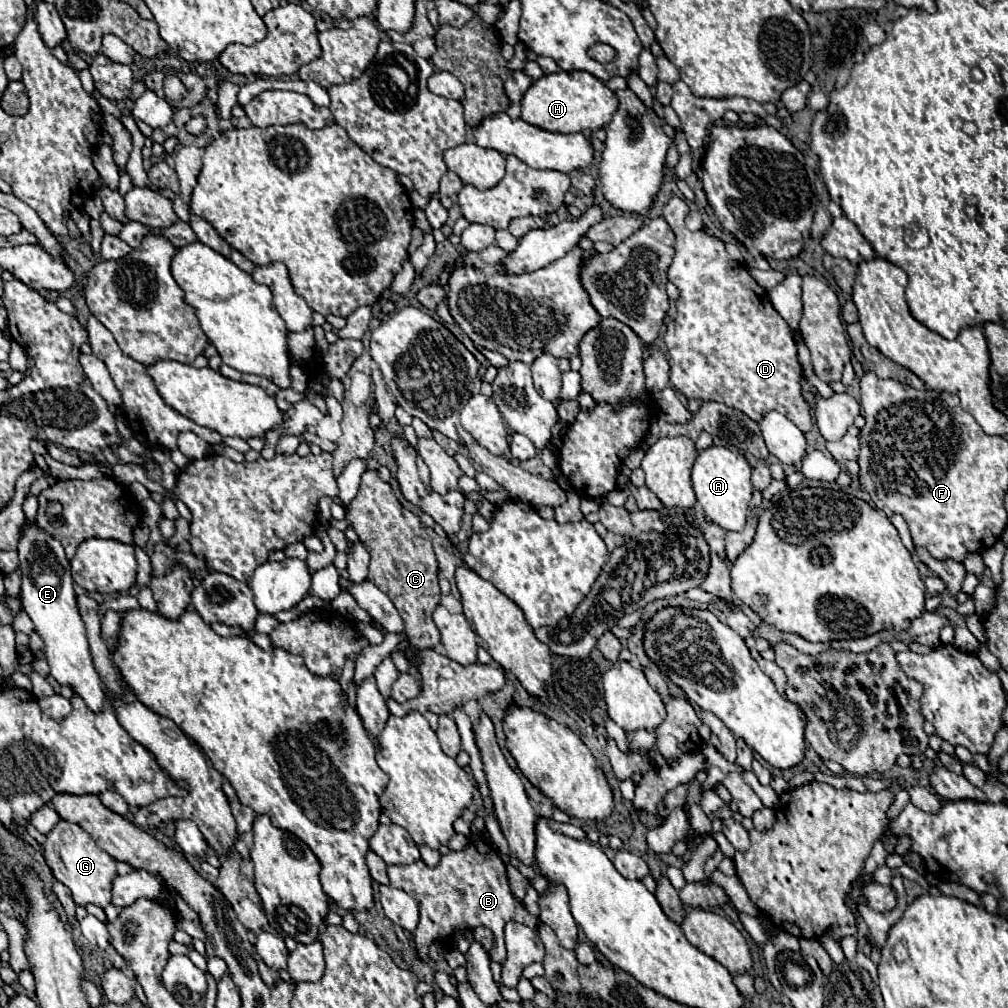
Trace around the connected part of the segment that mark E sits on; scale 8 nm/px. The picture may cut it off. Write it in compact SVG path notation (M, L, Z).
M25 520L25 524L21 526L17 554L23 578L21 602L25 612L33 620L37 634L45 642L45 660L51 668L51 676L59 684L71 686L71 690L79 694L93 712L99 712L103 708L105 690L89 654L85 624L77 610L77 594L73 588L71 566L65 558L61 542L39 528L35 520Z

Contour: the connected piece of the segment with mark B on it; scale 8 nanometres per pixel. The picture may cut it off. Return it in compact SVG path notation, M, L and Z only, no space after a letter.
M475 816L475 820L471 822L471 834L473 838L469 838L469 844L461 852L449 852L441 856L441 862L435 868L429 868L423 860L405 866L387 866L391 886L405 890L419 902L421 920L413 936L415 954L423 962L427 962L429 958L431 944L449 944L457 930L473 930L477 926L487 926L493 930L494 935L490 956L493 961L503 964L507 956L504 942L505 924L511 920L529 924L531 928L537 928L541 924L539 918L531 916L513 896L507 882L505 866L497 856L493 844L485 838L485 820L481 816Z

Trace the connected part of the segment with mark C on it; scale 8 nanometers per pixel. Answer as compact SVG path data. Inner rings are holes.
M371 468L363 472L359 494L351 500L345 520L337 522L332 519L326 527L337 526L339 530L345 530L347 522L355 528L359 540L371 554L369 580L391 598L405 622L405 638L409 642L405 658L411 666L417 668L419 662L415 658L415 652L435 648L441 642L441 634L433 622L433 610L439 606L441 590L437 584L437 560L431 548L431 538L425 532L419 516L407 510L397 500L393 488L383 482Z

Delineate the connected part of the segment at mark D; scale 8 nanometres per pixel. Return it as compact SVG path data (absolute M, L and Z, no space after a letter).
M673 196L665 208L663 218L669 222L675 232L675 256L667 270L669 282L673 282L679 290L679 298L675 302L677 314L675 322L667 326L665 344L669 350L671 364L671 384L681 390L685 398L697 400L717 400L731 408L741 410L751 420L761 422L763 414L777 410L787 416L801 432L811 430L811 406L801 394L799 380L803 378L803 368L797 362L797 346L787 322L775 312L767 300L767 292L751 278L747 268L729 258L725 246L719 238L707 236L701 232L691 232L685 226L685 216L689 206L683 198Z

